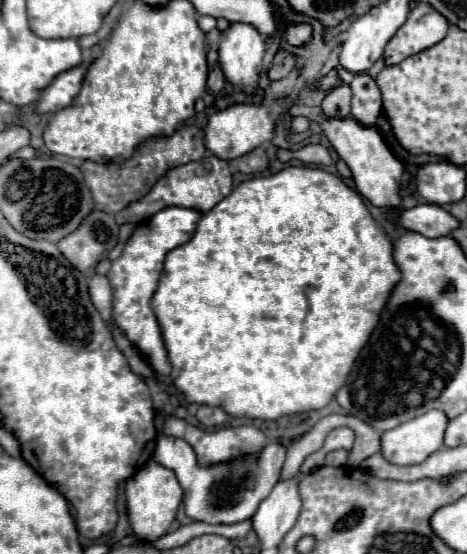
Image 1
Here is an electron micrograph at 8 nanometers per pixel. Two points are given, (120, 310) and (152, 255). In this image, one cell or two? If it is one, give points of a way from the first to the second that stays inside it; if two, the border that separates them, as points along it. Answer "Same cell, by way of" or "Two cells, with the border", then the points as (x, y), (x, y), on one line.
Same cell, by way of (144, 265), (150, 260)

